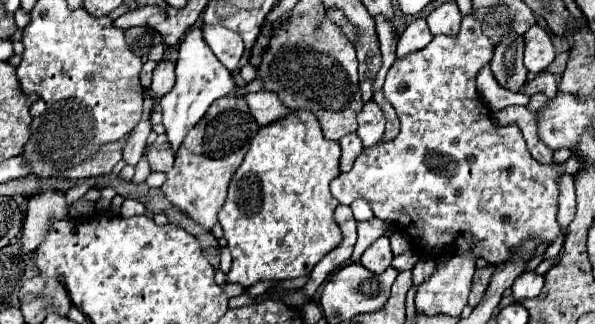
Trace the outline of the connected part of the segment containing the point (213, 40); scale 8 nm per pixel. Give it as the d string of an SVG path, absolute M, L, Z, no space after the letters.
M216 23L216 25L202 25L202 37L214 51L214 55L226 65L226 69L232 71L236 85L245 87L246 83L240 75L240 59L244 53L244 41L240 39L240 35Z

